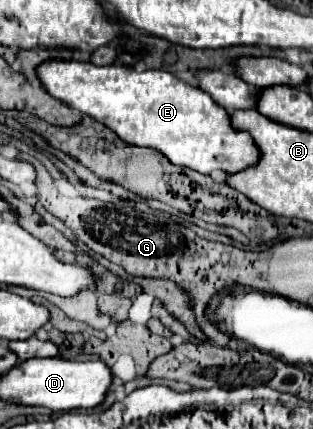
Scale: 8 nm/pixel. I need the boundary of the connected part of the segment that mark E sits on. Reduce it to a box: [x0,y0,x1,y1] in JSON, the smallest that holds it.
[36,59,258,175]

